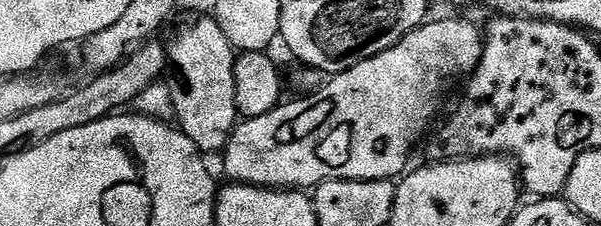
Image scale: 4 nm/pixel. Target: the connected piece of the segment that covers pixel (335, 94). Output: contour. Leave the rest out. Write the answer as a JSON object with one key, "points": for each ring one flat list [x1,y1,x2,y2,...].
{"points":[[463,18,430,22,402,38,391,50,334,75,315,94,296,97,296,102,284,101,265,116,240,121,222,155,223,170,231,177,228,179,245,186,265,186,268,190,304,192,322,182,386,182,398,179,408,169,411,149,430,128,447,89,459,77,462,79,472,74,483,55,485,34,480,27,478,30]]}

